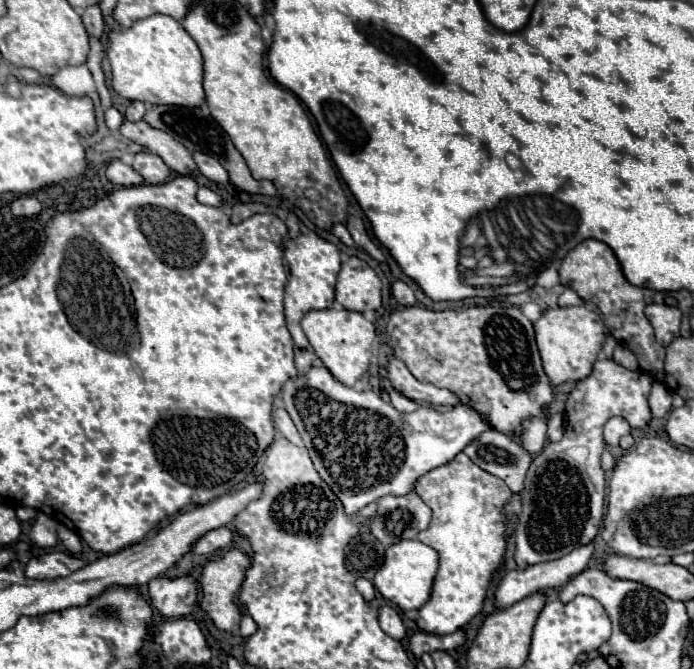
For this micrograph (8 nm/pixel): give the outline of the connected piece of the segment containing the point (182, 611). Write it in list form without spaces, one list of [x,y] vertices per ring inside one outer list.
[[[153,578],[149,582],[149,600],[151,606],[163,618],[181,618],[189,616],[197,600],[197,588],[189,578]]]

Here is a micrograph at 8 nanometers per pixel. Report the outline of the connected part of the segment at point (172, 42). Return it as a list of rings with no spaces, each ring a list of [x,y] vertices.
[[[153,14],[135,22],[127,30],[109,32],[107,56],[113,72],[113,88],[129,100],[169,106],[201,106],[203,92],[203,60],[197,42],[171,16]]]

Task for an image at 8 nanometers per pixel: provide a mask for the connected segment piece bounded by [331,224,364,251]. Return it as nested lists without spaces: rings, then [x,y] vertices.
[[[336,224],[331,229],[331,232],[339,238],[345,245],[348,247],[352,247],[357,249],[358,251],[364,251],[361,247],[359,247],[351,237],[351,234],[347,230],[346,226],[343,224]]]

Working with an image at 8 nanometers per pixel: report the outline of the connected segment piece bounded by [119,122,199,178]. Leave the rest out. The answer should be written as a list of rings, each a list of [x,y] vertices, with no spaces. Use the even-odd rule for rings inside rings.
[[[123,122],[123,126],[119,128],[119,132],[125,138],[129,138],[129,140],[141,144],[141,146],[145,146],[149,152],[161,156],[163,162],[171,170],[175,170],[177,174],[197,178],[199,170],[197,170],[197,164],[193,162],[191,152],[181,142],[177,142],[169,134],[165,134],[163,130],[155,130],[155,128],[147,126],[145,122],[135,122],[135,124]]]

